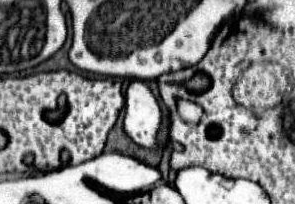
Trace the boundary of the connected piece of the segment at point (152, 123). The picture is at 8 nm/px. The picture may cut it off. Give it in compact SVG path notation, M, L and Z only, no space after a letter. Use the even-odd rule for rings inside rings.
M132 81L126 91L124 131L140 147L157 149L158 135L164 123L164 113L158 97L142 81Z

